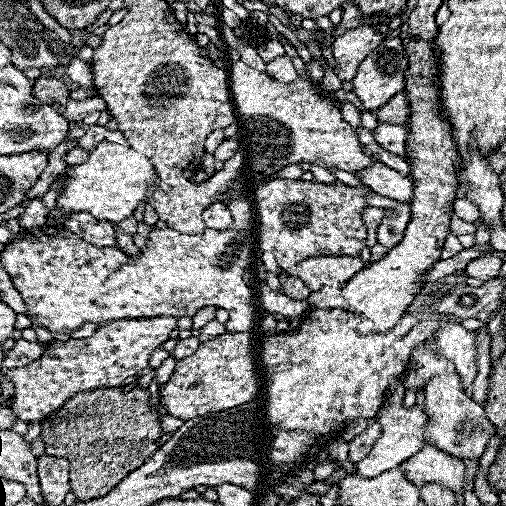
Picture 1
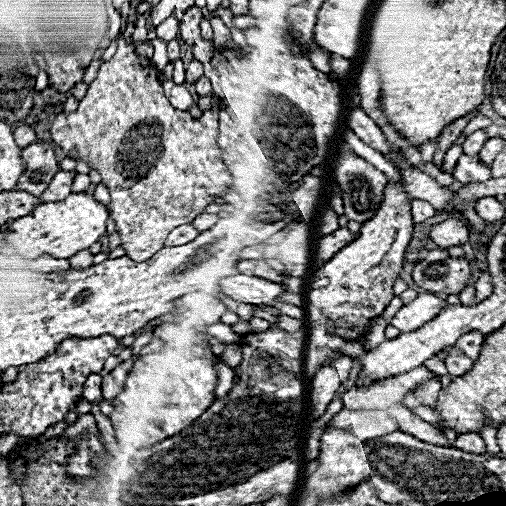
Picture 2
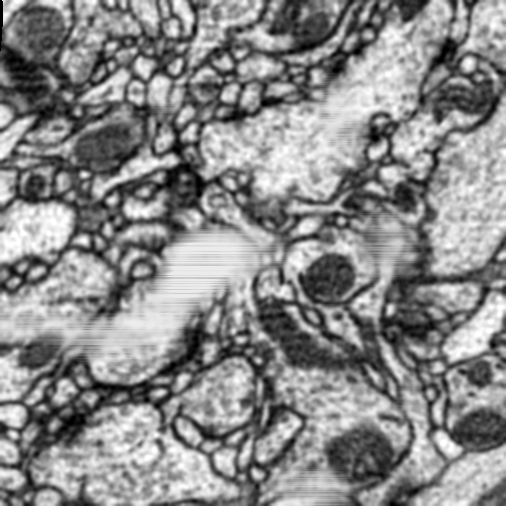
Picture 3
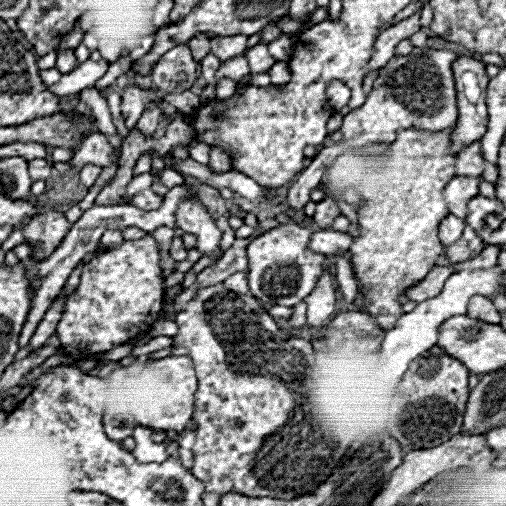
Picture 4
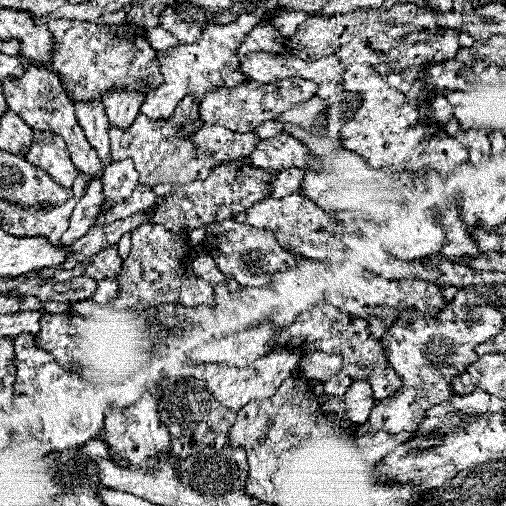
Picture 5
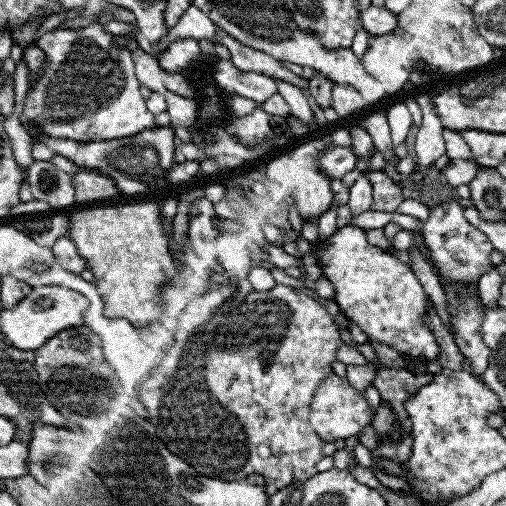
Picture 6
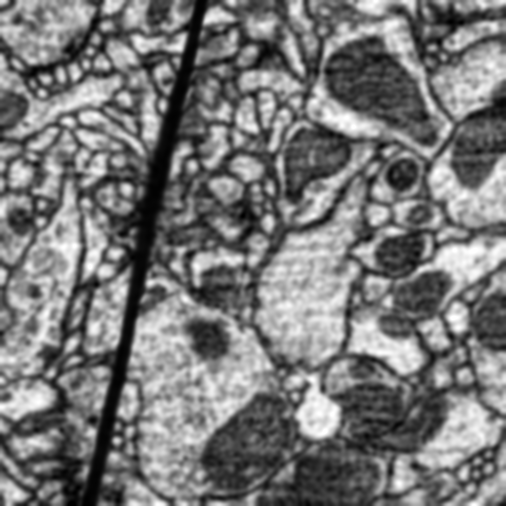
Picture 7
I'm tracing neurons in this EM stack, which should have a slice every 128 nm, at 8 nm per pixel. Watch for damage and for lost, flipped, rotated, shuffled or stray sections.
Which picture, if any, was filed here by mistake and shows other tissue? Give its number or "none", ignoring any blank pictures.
5

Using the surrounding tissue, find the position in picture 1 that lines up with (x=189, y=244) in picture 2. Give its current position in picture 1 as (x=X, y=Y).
(x=227, y=224)

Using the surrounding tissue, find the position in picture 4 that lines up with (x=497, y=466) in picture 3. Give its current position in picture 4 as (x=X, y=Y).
(x=443, y=459)

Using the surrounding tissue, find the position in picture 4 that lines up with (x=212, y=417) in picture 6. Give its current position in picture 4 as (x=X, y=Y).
(x=281, y=436)

